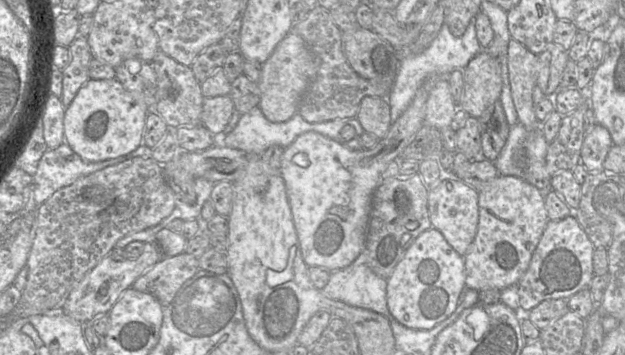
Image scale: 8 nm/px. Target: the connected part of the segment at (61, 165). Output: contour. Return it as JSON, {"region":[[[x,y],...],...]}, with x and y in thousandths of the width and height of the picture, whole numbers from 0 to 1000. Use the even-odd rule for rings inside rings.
{"region":[[[104,400],[88,420],[75,417],[53,493],[51,552],[54,569],[59,580],[66,577],[88,538],[115,518],[126,499],[214,442],[238,445],[243,434],[245,420],[227,406],[214,425],[197,439],[157,456],[139,456]]]}

